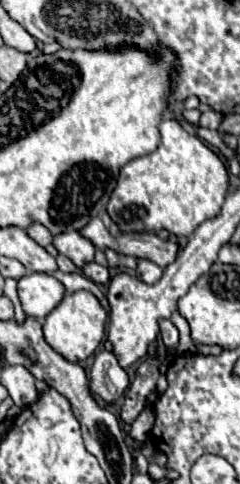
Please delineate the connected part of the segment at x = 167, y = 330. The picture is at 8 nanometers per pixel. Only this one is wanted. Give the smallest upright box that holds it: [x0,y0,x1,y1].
[159,319,179,349]

